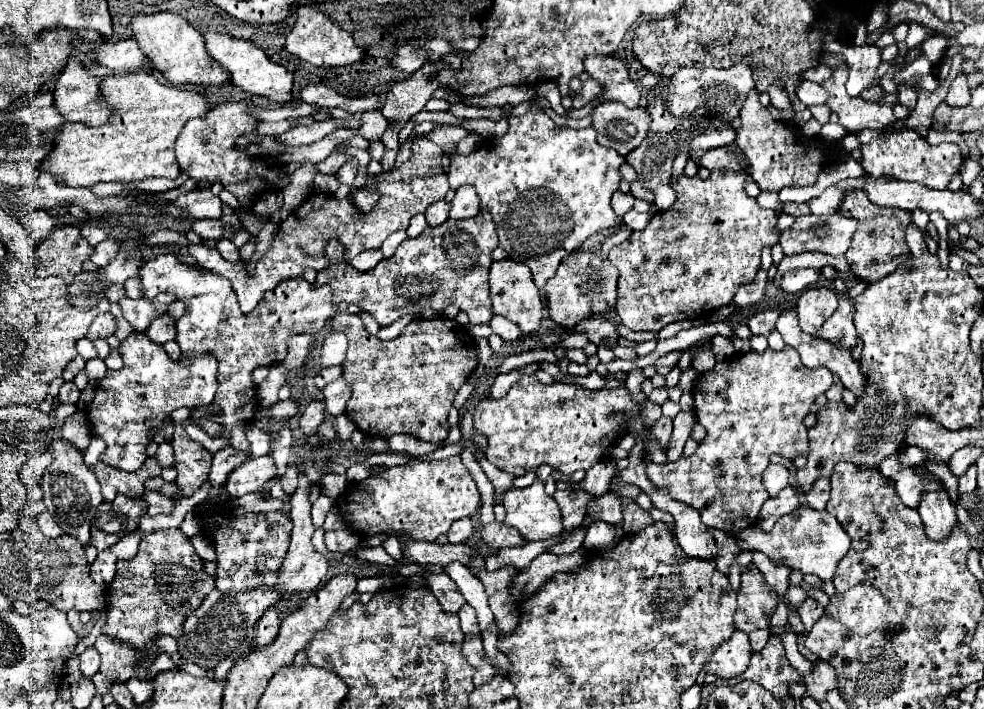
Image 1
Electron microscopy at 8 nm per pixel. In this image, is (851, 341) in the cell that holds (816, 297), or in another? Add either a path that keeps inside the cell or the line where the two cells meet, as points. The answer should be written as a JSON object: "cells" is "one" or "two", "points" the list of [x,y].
{"cells":"two","points":[[817,336],[817,333],[820,329],[822,329],[823,324],[836,312],[836,307],[838,307],[838,295]]}

